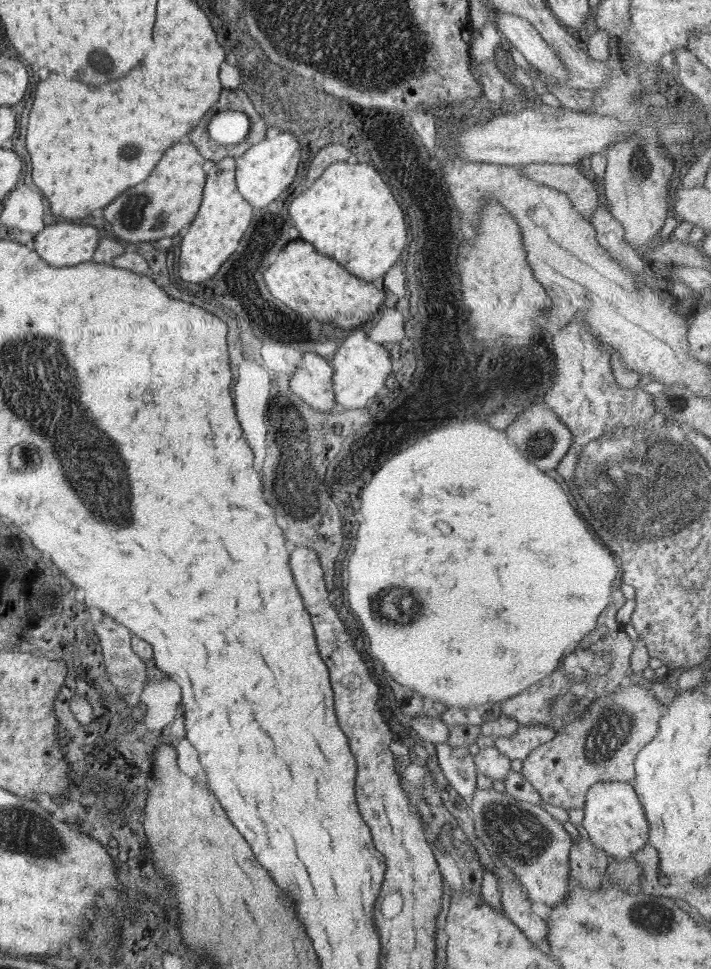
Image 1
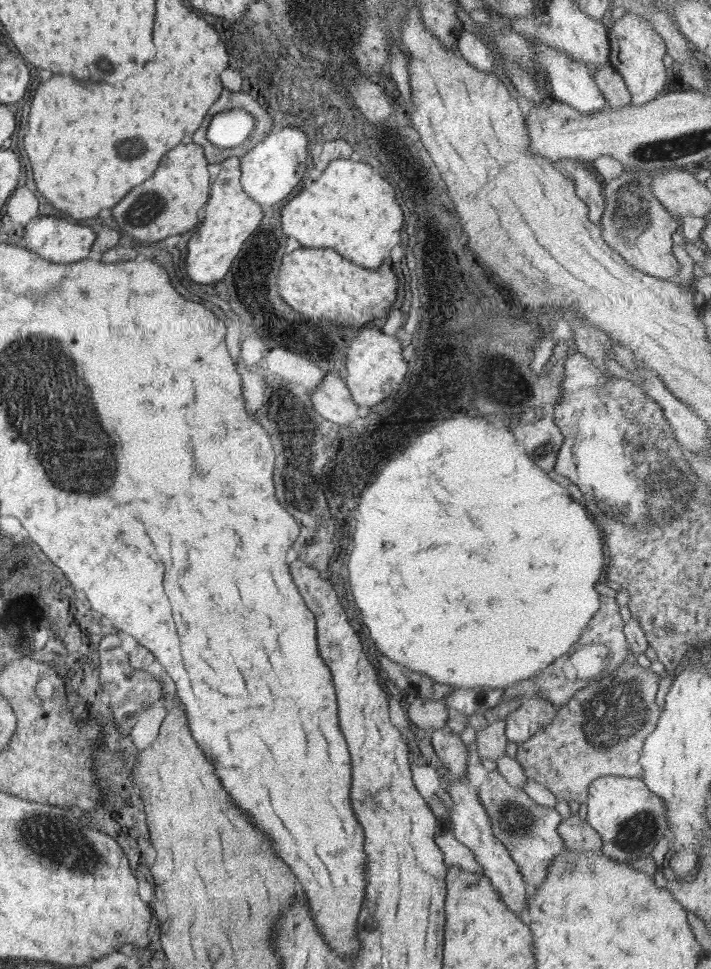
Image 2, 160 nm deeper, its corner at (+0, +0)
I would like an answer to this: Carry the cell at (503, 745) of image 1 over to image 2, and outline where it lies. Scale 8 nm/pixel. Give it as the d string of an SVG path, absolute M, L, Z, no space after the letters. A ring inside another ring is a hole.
M540 696L525 699L518 707L506 714L505 738L518 745L550 723L555 715L556 708Z

